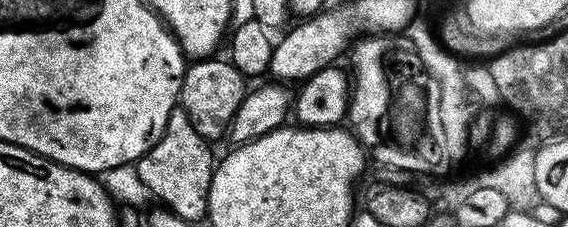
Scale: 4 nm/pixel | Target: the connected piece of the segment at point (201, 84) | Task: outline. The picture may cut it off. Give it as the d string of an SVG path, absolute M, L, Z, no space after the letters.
M214 56L195 60L183 71L178 105L187 113L189 120L193 120L193 128L197 128L203 138L216 140L228 133L237 108L241 108L241 100L249 93L246 84L243 73L231 62L222 62Z

